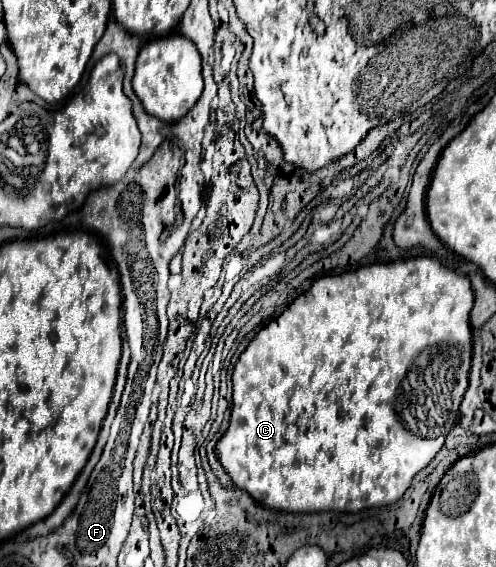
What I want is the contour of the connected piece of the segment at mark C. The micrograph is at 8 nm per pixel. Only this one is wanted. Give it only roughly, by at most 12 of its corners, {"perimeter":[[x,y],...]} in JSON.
{"perimeter":[[320,276],[216,442],[284,512],[402,498],[458,422],[474,292]]}

